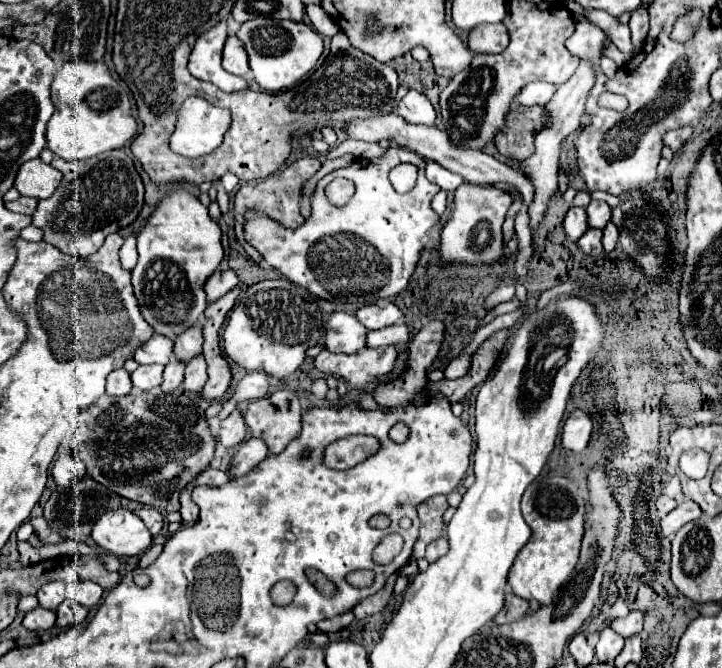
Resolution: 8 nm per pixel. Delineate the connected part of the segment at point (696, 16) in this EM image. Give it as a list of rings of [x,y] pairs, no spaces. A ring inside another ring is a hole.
[[[693,10],[693,12],[689,12],[687,16],[677,18],[677,20],[675,20],[675,24],[673,24],[671,40],[681,40],[681,42],[689,40],[689,38],[695,34],[697,24],[699,24],[699,20],[701,20],[701,16],[703,16],[703,12]]]

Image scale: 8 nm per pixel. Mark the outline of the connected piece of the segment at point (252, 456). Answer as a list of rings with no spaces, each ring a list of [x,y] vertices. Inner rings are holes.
[[[249,438],[245,440],[237,452],[235,452],[235,458],[233,458],[233,464],[231,464],[231,474],[235,478],[239,476],[245,476],[251,468],[255,468],[261,460],[265,460],[269,456],[269,448],[263,440],[259,438]]]

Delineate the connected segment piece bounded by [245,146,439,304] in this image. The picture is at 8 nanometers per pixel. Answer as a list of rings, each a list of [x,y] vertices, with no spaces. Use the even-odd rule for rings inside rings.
[[[397,146],[389,148],[389,152],[381,158],[373,158],[373,160],[357,158],[357,162],[353,162],[351,166],[333,170],[331,174],[323,176],[317,182],[317,190],[311,200],[313,212],[305,220],[303,226],[299,226],[297,230],[279,228],[279,224],[273,224],[273,220],[267,220],[261,212],[251,210],[251,212],[247,212],[245,238],[259,250],[259,254],[271,268],[279,270],[285,278],[307,288],[313,296],[319,296],[323,300],[371,304],[373,300],[379,300],[379,298],[397,296],[399,292],[403,292],[407,288],[409,278],[419,262],[421,248],[423,248],[421,238],[425,236],[429,226],[435,226],[439,222],[439,216],[431,210],[431,200],[439,192],[439,188],[425,178],[423,170],[425,170],[425,162],[421,156],[415,156],[415,152],[407,152],[405,148],[397,148]],[[401,162],[411,162],[419,170],[415,188],[405,194],[395,192],[389,182],[389,170]],[[337,176],[345,176],[345,178],[353,180],[355,188],[357,188],[355,196],[343,208],[329,204],[329,200],[325,198],[325,186]]]

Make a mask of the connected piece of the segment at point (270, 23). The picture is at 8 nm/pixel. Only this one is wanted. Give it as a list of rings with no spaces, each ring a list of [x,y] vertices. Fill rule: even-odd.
[[[259,16],[255,20],[243,22],[237,30],[237,36],[243,40],[249,52],[249,66],[255,74],[255,82],[267,92],[283,92],[293,88],[307,72],[311,72],[323,52],[321,36],[311,26],[291,20],[271,20]]]

